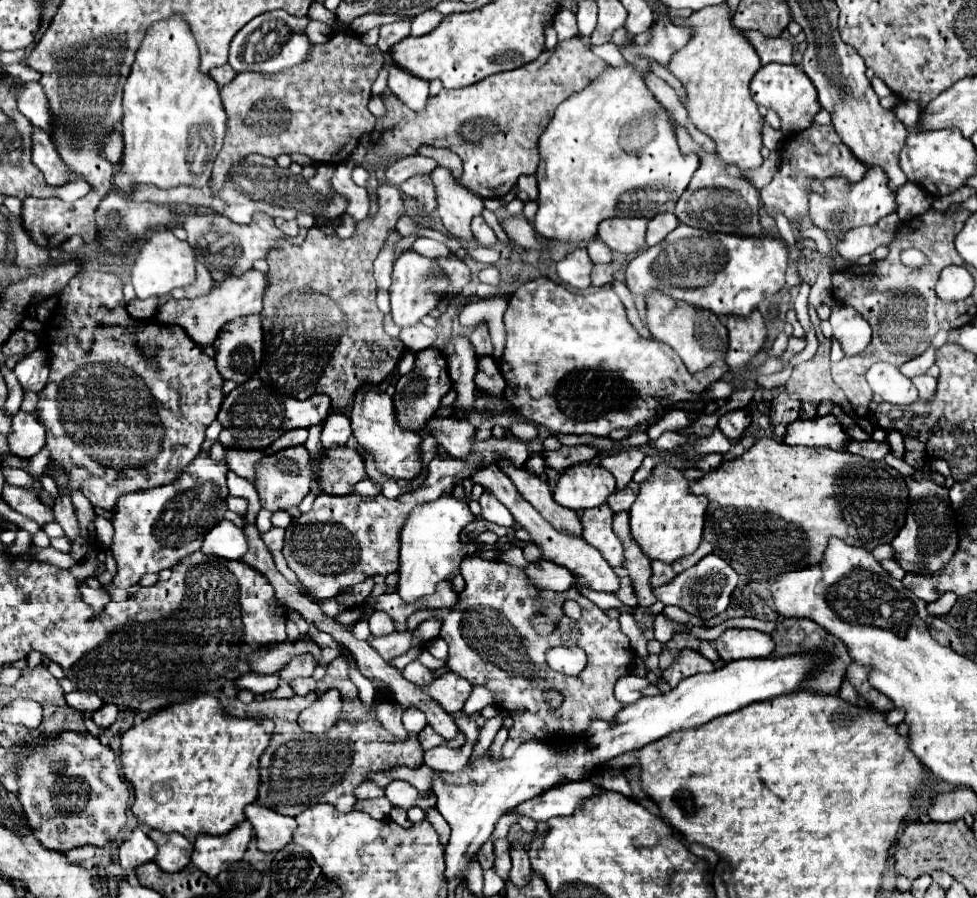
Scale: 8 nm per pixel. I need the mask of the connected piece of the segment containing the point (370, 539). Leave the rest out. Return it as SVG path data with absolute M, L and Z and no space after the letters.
M433 459L427 465L427 479L415 491L403 493L397 499L383 495L363 497L353 495L317 495L311 511L299 515L285 529L283 555L291 571L295 571L299 583L305 587L305 595L315 599L331 599L363 583L367 577L389 575L397 571L399 561L399 531L407 523L407 515L427 501L435 501L445 491L471 475L467 463L457 459Z

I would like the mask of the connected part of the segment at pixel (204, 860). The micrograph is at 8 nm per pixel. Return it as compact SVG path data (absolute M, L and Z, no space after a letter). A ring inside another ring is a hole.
M245 819L225 835L199 835L193 851L193 865L203 873L217 877L233 861L239 861L253 839L253 827Z

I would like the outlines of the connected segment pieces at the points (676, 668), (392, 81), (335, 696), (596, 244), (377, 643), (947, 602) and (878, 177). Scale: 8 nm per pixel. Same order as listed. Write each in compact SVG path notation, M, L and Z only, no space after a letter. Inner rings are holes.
M683 649L681 655L677 657L677 661L663 671L663 679L669 683L669 687L677 687L677 683L689 675L697 675L697 673L709 673L713 671L713 663L709 659L705 659L701 653L693 651L693 649Z
M389 67L389 91L401 99L403 105L407 105L413 111L423 111L429 99L429 83L407 75L405 71L397 69L397 67Z
M330 689L319 699L301 711L297 723L307 733L325 733L339 721L339 713L343 710L344 702L337 689Z
M595 237L593 241L587 243L587 253L593 263L611 263L613 261L613 251L599 237Z
M403 631L403 633L391 633L387 637L369 637L369 645L377 649L377 653L385 659L391 661L403 653L407 653L413 643L415 643L415 633L413 631Z
M943 593L943 595L941 595L941 599L937 599L937 601L933 601L933 603L929 603L929 605L927 605L927 611L929 611L931 615L937 615L937 617L947 615L947 613L951 611L951 607L953 607L955 599L957 599L957 595L955 595L955 593Z
M871 167L865 177L855 183L847 185L843 179L829 179L825 183L827 195L811 195L809 197L809 215L815 227L827 231L833 239L841 239L849 229L861 225L877 225L877 221L895 211L895 193L887 187L887 175L879 167Z

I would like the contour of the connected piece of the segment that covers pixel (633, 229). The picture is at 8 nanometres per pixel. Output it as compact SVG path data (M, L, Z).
M613 217L599 223L599 237L619 253L637 253L645 247L645 217Z

